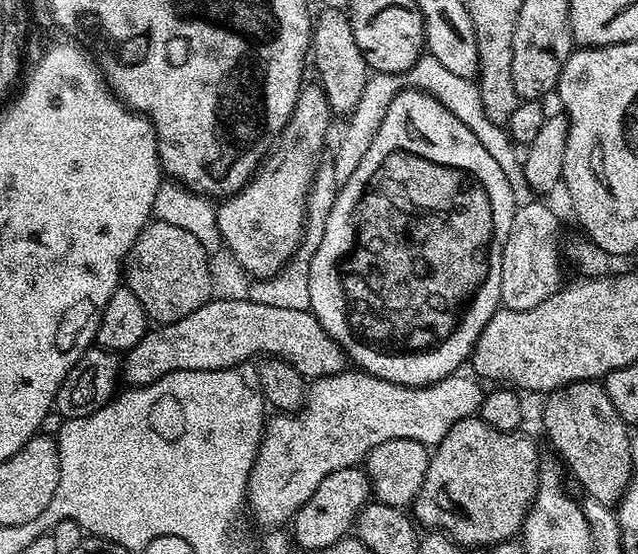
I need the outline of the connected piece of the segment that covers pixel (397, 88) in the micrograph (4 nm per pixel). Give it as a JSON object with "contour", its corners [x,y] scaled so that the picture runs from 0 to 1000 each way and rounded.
{"contour":[[[668,94],[652,108],[652,116],[646,116],[646,123],[639,123],[633,130],[621,130],[619,134],[586,130],[575,139],[571,166],[564,173],[564,188],[541,218],[544,220],[542,236],[538,238],[536,251],[530,256],[530,273],[524,278],[525,330],[542,329],[552,318],[552,310],[558,310],[564,289],[571,289],[571,274],[577,274],[589,238],[596,238],[596,224],[602,224],[602,209],[608,202],[608,195],[614,195],[614,181],[621,181],[621,173],[627,166],[661,162],[668,170],[676,170],[683,181],[691,184],[696,181],[697,128],[696,116],[690,116],[690,108],[683,108]]]}

